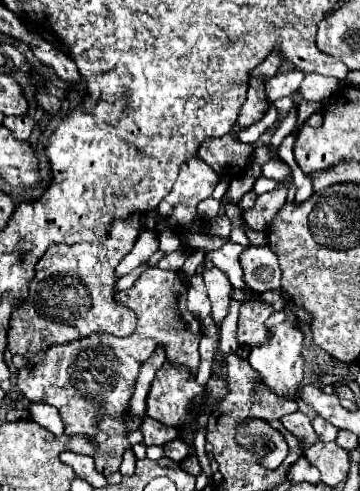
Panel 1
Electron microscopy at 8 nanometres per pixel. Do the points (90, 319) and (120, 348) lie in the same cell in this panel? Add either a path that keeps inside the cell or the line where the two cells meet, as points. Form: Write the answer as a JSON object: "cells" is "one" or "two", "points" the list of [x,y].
{"cells":"two","points":[[73,341],[84,339],[84,337],[89,337],[94,333],[109,333],[110,335],[124,338],[130,336],[135,331],[136,325]]}

